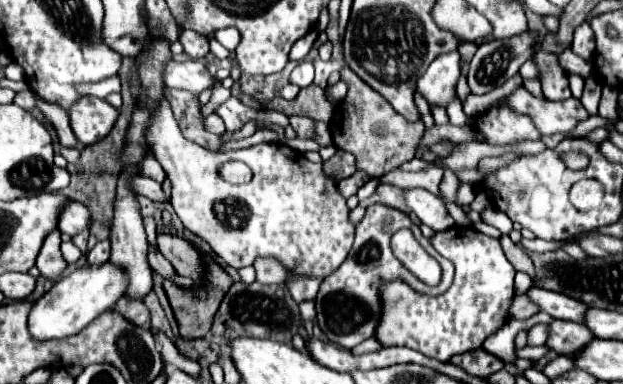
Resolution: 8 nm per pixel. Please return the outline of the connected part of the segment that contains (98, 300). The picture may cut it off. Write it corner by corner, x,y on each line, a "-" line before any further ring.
106,261
104,265
92,265
92,269
88,269
88,265
82,265
70,275
62,277
58,283
54,283
54,287
36,301
28,317
28,329
32,337
40,341
76,335
92,319
108,311
124,295
126,287
128,273
124,273
124,269
120,269
118,265
112,265
112,261

